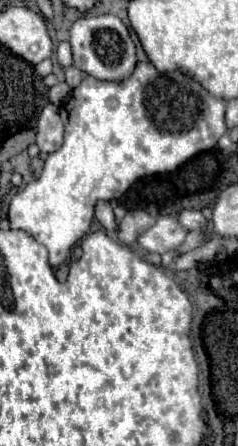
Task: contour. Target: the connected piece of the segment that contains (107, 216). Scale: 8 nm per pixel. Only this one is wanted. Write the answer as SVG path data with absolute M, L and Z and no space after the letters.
M97 202L97 204L95 204L95 218L101 222L101 226L103 226L107 232L113 232L115 226L117 226L109 202Z

